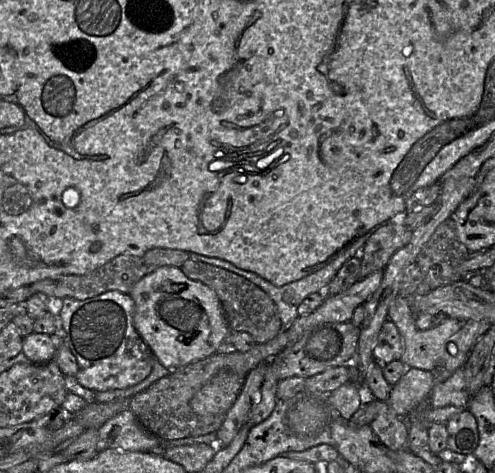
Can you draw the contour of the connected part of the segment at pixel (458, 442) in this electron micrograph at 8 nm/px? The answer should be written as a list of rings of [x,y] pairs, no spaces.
[[[467,408],[453,415],[447,422],[448,447],[454,452],[471,455],[479,443],[478,424]]]

